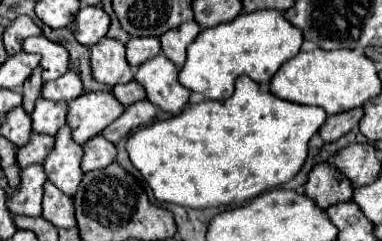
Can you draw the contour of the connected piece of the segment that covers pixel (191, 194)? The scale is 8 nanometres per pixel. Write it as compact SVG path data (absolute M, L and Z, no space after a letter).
M240 77L240 79L236 79L236 91L234 91L234 95L230 99L202 101L202 103L186 107L182 113L178 113L178 115L174 115L174 117L170 117L166 121L156 121L156 123L152 123L148 127L142 127L128 139L126 149L128 149L132 165L144 175L146 183L152 187L154 197L158 201L178 203L182 207L194 207L194 209L220 207L220 205L238 205L238 203L244 203L244 201L252 199L252 197L260 195L266 189L272 189L272 187L278 187L282 183L288 183L302 169L302 165L304 165L304 161L308 157L308 141L312 139L312 135L318 133L318 129L324 125L324 121L326 121L326 111L320 111L320 107L300 107L300 103L284 103L284 99L276 99L276 95L272 95L270 91L262 93L262 87L258 87L252 79Z

